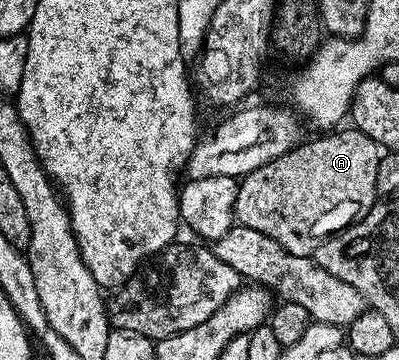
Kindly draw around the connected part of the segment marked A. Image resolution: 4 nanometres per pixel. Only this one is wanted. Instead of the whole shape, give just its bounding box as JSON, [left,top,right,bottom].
[234,128,383,258]

